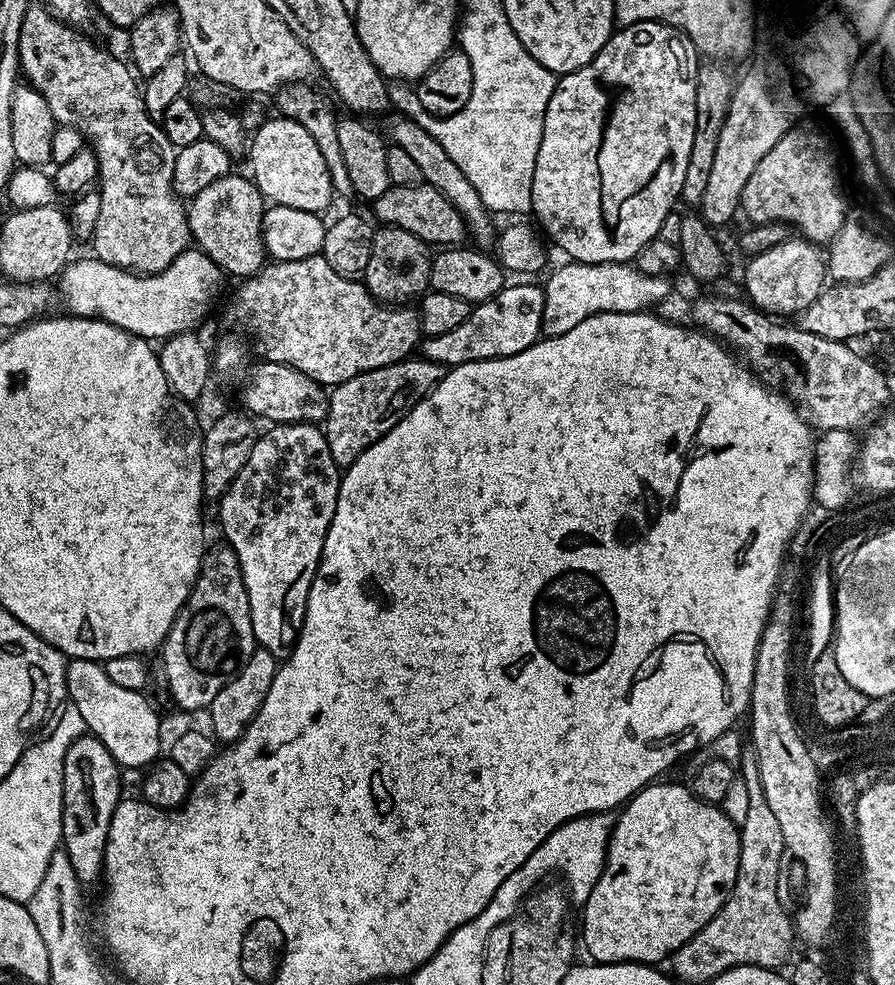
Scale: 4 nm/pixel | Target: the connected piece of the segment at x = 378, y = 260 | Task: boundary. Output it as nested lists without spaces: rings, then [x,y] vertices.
[[[380,226],[373,234],[370,262],[362,275],[362,283],[375,300],[389,306],[404,306],[429,291],[430,266],[433,253],[429,245],[401,228]]]

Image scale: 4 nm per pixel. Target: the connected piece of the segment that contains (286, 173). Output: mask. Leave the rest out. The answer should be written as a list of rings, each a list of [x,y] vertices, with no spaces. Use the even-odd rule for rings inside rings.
[[[281,116],[267,117],[251,135],[248,144],[248,161],[252,172],[251,177],[262,195],[272,204],[293,207],[307,212],[323,213],[331,200],[334,200],[335,192],[333,183],[330,182],[329,167],[326,166],[326,160],[322,157],[322,152],[318,149],[318,144],[314,138],[307,133],[306,128],[294,122],[293,119]]]

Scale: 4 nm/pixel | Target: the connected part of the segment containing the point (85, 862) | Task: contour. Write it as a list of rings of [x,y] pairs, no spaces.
[[[91,734],[79,736],[64,759],[64,789],[62,790],[62,850],[74,866],[81,885],[88,886],[101,879],[104,871],[104,851],[110,834],[114,810],[122,799],[120,793],[122,768],[110,750]]]

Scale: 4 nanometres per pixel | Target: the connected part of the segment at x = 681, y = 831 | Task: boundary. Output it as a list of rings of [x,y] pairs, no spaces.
[[[664,782],[647,784],[619,809],[618,815],[620,817],[618,815],[615,817],[612,826],[612,837],[608,843],[608,857],[604,863],[604,869],[594,890],[590,890],[590,898],[582,906],[582,912],[584,912],[582,948],[583,951],[585,948],[592,955],[589,957],[597,964],[627,964],[631,962],[656,966],[661,963],[659,960],[667,961],[673,952],[679,950],[686,942],[690,942],[690,938],[694,938],[694,934],[698,934],[698,930],[702,930],[702,926],[706,926],[706,922],[710,922],[710,918],[714,918],[714,914],[718,914],[718,910],[726,902],[726,898],[736,885],[738,858],[740,857],[739,827],[724,813],[722,807],[708,804],[705,800],[699,800],[692,793],[691,787],[684,785],[683,788],[680,784],[660,783]]]

